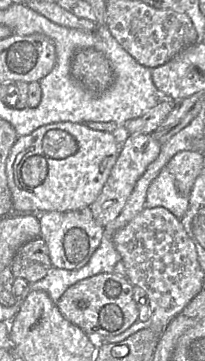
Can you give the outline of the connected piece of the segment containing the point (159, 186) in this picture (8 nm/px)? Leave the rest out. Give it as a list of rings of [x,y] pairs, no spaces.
[[[164,167],[148,186],[145,208],[164,207],[181,219],[188,205],[188,197],[177,191],[174,176]]]

